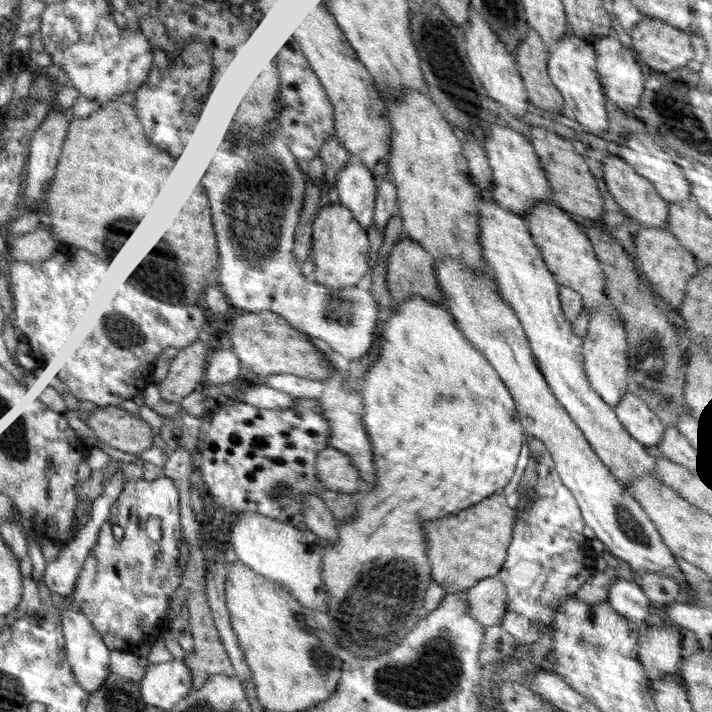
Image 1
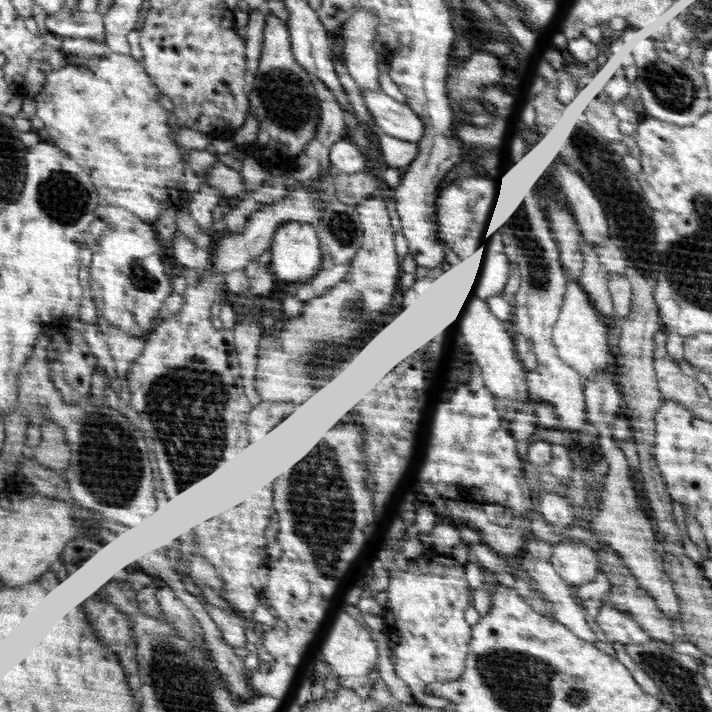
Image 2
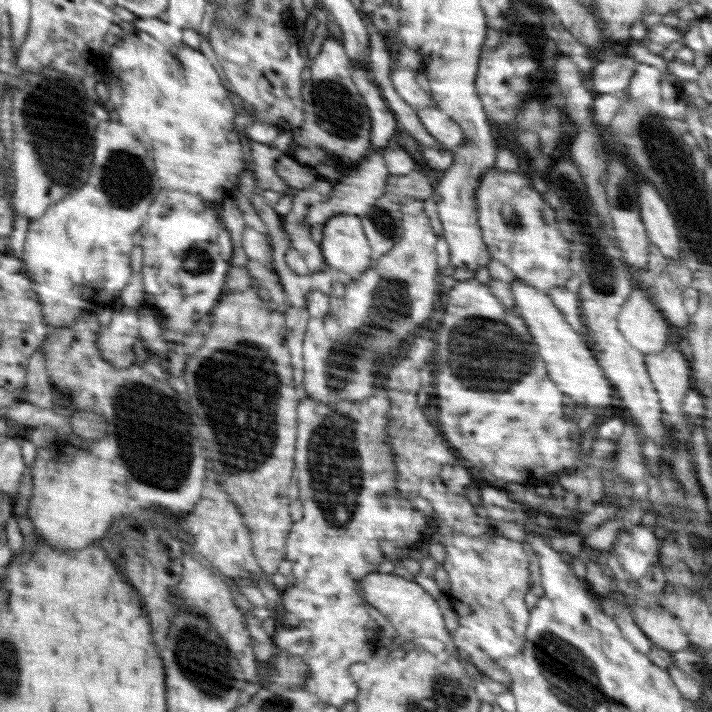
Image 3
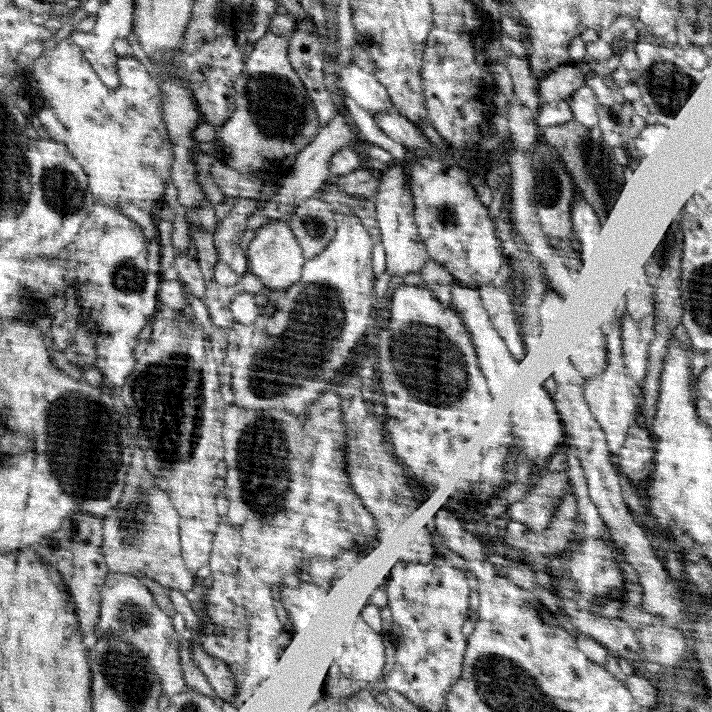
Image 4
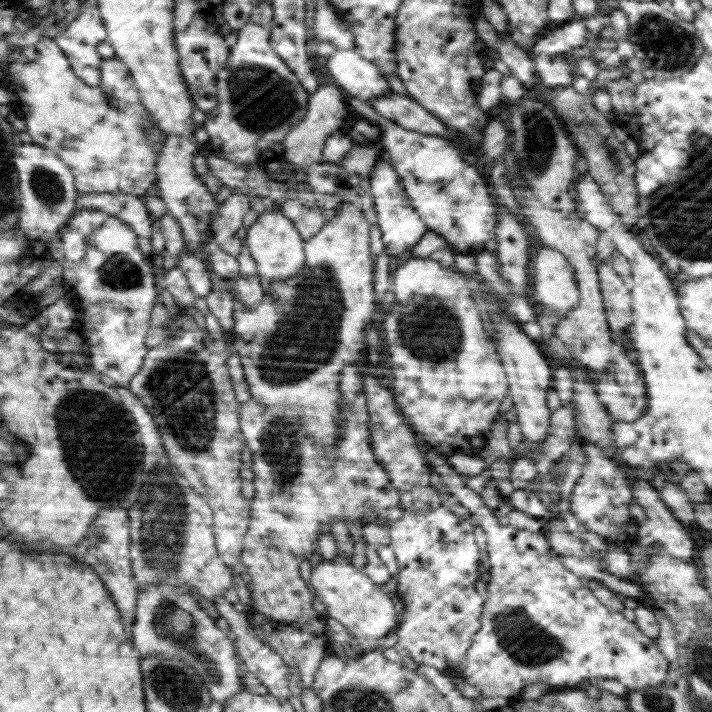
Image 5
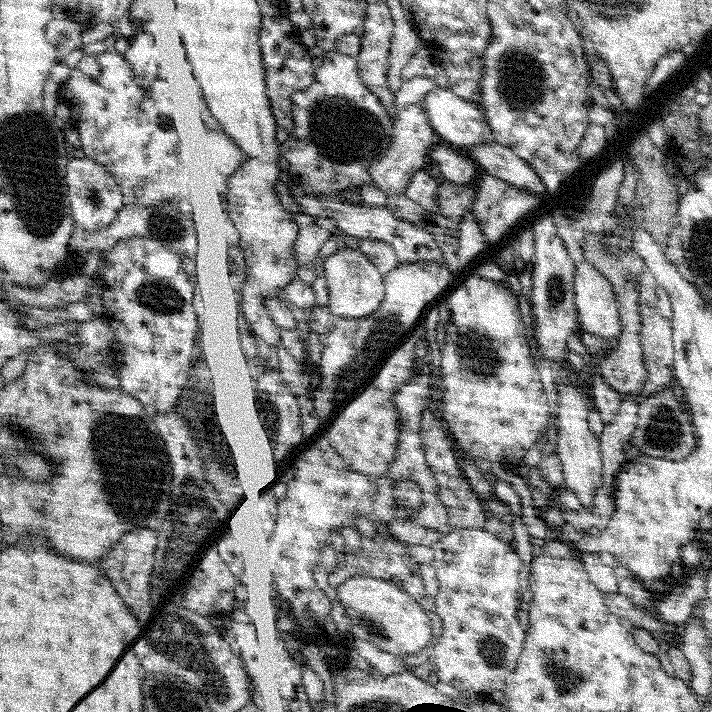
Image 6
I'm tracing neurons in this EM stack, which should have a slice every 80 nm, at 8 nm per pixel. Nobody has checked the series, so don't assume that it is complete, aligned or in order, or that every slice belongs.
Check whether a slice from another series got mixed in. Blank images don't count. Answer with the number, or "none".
1

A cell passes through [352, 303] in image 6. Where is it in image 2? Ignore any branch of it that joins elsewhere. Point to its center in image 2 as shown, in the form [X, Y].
[297, 256]

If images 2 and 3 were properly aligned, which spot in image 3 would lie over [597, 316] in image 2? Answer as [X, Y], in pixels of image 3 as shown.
[663, 312]

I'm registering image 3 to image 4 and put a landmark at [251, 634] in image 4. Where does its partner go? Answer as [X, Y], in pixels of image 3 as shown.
[336, 623]

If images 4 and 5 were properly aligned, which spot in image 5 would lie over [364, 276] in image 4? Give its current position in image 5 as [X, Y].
[363, 253]

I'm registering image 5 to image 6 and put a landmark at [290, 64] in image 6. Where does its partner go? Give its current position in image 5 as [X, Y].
[209, 42]

